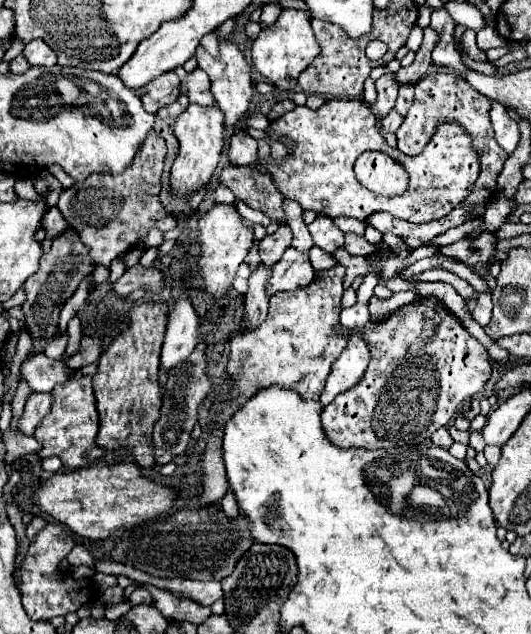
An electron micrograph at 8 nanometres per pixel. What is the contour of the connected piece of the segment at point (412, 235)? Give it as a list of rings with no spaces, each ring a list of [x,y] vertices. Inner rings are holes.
[[[430,73],[430,75],[422,77],[414,87],[414,105],[410,107],[404,123],[396,131],[398,149],[406,155],[420,155],[422,149],[426,147],[426,141],[430,141],[430,137],[434,135],[438,123],[458,121],[462,125],[462,129],[470,135],[474,149],[480,155],[478,181],[476,181],[474,189],[470,191],[470,195],[450,215],[446,215],[438,221],[430,221],[430,223],[424,223],[424,225],[412,225],[412,223],[406,223],[406,221],[400,221],[396,217],[388,215],[388,213],[374,213],[374,215],[368,217],[368,223],[374,229],[378,229],[380,233],[394,233],[394,235],[402,237],[406,241],[406,245],[410,249],[414,249],[414,247],[420,247],[422,243],[434,239],[436,235],[444,233],[446,229],[462,225],[468,219],[480,219],[486,211],[486,203],[496,193],[496,179],[498,179],[498,175],[504,167],[504,161],[508,159],[508,153],[494,139],[494,129],[492,129],[492,123],[490,123],[490,109],[492,109],[492,99],[486,99],[486,95],[474,91],[474,87],[470,87],[470,83],[466,83],[466,79],[462,79],[462,75]],[[472,209],[474,209],[474,217],[470,217]]]

